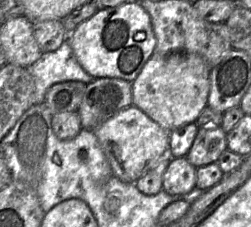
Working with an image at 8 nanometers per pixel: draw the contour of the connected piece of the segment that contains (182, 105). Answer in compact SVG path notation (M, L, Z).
M154 52L132 81L132 105L142 110L167 132L195 123L207 107L210 92L210 67L198 54Z

